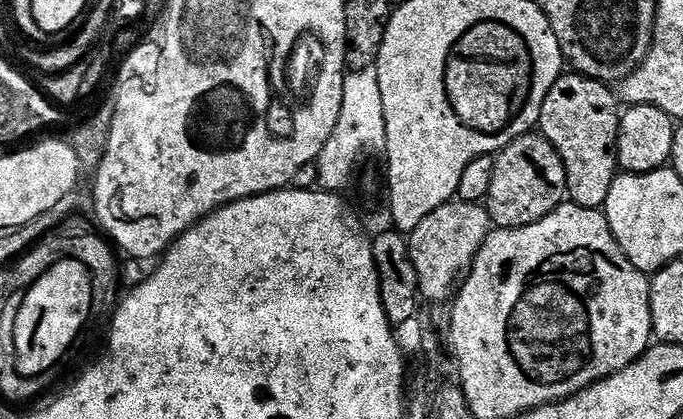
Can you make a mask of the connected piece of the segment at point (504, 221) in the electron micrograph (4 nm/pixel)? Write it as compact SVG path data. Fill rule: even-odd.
M543 135L519 136L495 157L495 161L490 200L496 203L495 215L499 227L518 228L522 224L533 224L565 203L570 192L568 170L564 167L560 153Z

